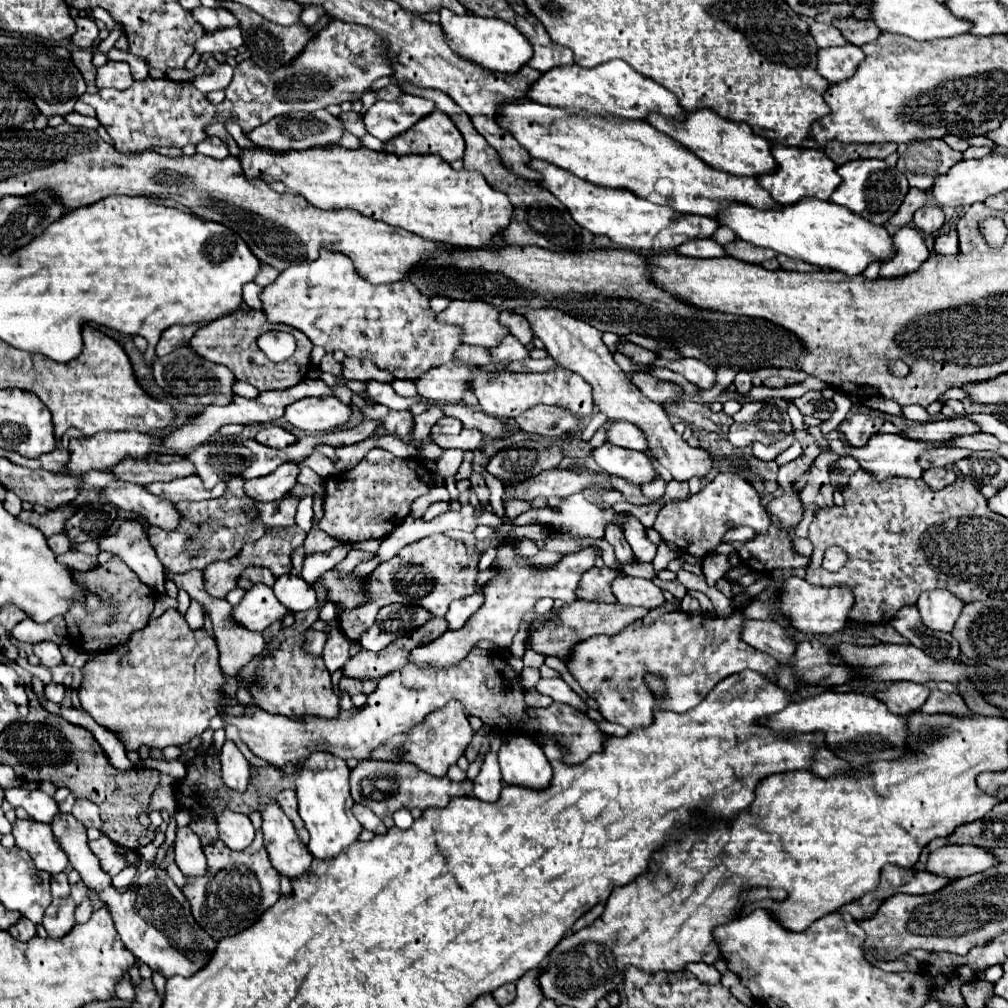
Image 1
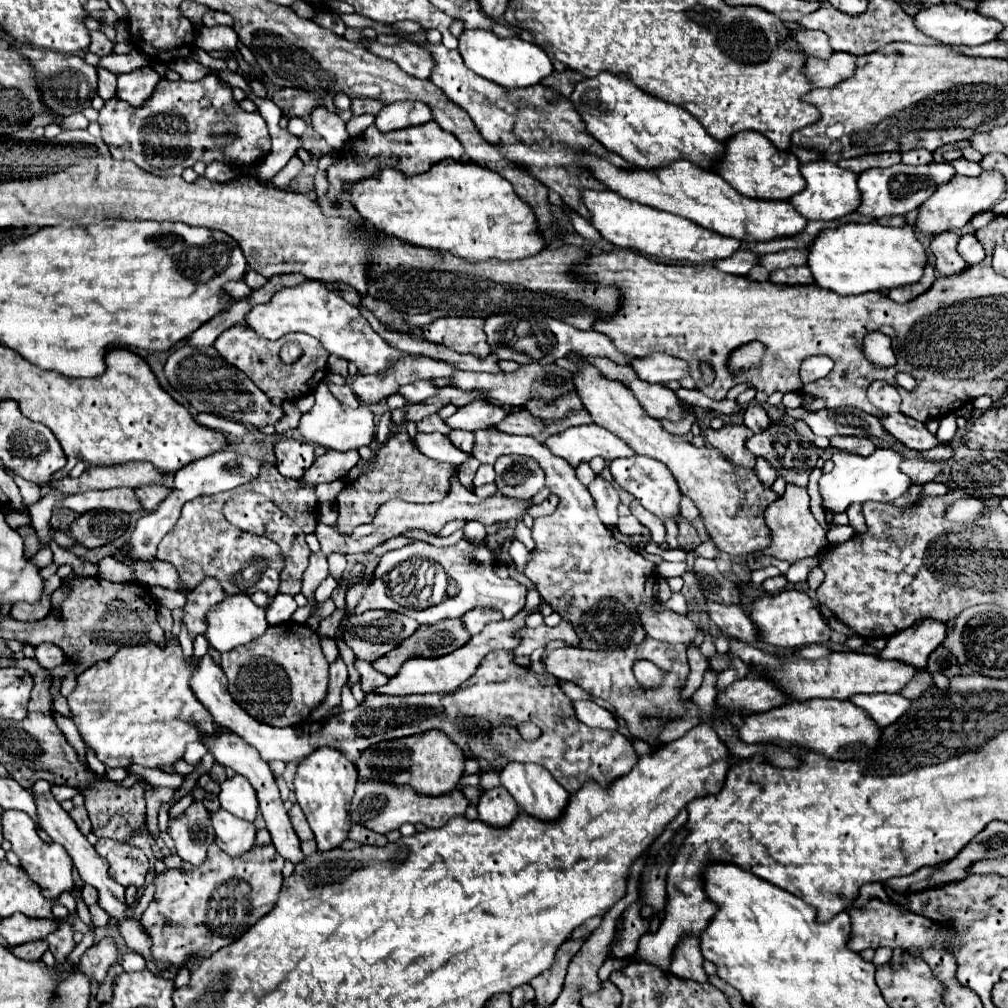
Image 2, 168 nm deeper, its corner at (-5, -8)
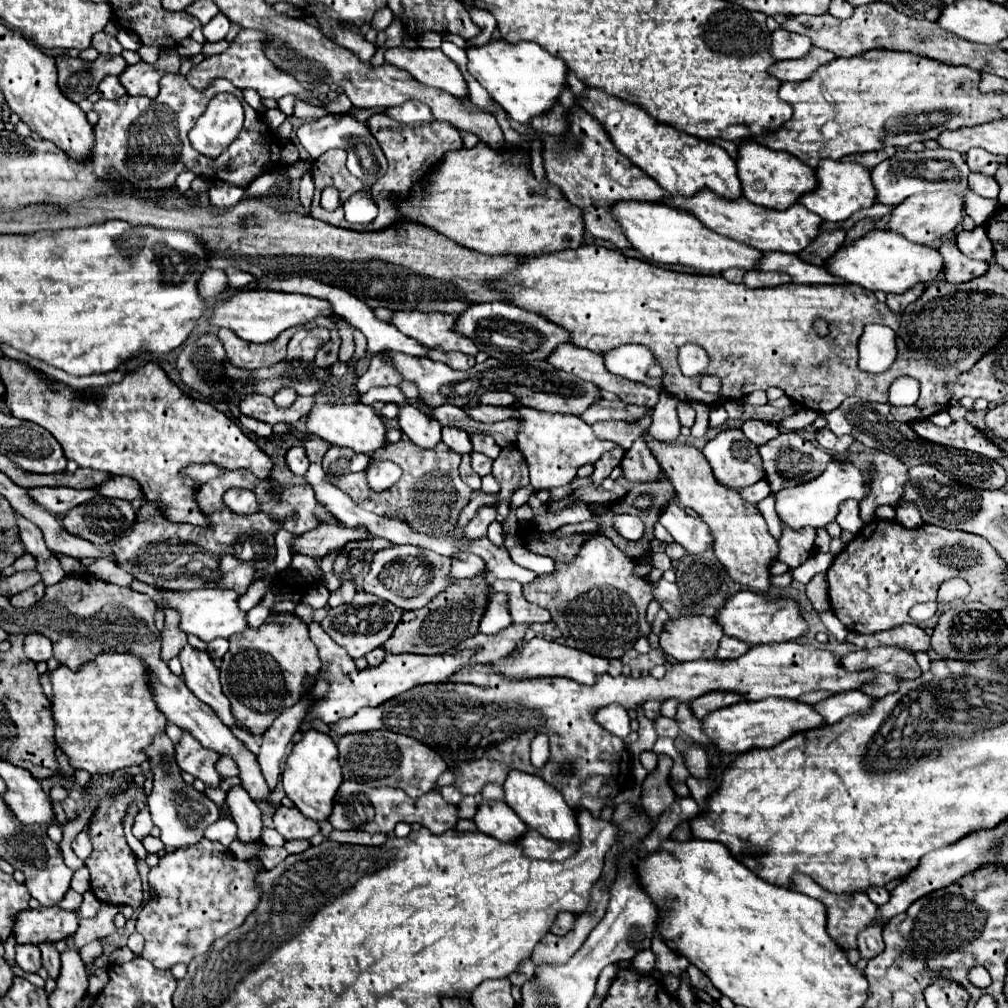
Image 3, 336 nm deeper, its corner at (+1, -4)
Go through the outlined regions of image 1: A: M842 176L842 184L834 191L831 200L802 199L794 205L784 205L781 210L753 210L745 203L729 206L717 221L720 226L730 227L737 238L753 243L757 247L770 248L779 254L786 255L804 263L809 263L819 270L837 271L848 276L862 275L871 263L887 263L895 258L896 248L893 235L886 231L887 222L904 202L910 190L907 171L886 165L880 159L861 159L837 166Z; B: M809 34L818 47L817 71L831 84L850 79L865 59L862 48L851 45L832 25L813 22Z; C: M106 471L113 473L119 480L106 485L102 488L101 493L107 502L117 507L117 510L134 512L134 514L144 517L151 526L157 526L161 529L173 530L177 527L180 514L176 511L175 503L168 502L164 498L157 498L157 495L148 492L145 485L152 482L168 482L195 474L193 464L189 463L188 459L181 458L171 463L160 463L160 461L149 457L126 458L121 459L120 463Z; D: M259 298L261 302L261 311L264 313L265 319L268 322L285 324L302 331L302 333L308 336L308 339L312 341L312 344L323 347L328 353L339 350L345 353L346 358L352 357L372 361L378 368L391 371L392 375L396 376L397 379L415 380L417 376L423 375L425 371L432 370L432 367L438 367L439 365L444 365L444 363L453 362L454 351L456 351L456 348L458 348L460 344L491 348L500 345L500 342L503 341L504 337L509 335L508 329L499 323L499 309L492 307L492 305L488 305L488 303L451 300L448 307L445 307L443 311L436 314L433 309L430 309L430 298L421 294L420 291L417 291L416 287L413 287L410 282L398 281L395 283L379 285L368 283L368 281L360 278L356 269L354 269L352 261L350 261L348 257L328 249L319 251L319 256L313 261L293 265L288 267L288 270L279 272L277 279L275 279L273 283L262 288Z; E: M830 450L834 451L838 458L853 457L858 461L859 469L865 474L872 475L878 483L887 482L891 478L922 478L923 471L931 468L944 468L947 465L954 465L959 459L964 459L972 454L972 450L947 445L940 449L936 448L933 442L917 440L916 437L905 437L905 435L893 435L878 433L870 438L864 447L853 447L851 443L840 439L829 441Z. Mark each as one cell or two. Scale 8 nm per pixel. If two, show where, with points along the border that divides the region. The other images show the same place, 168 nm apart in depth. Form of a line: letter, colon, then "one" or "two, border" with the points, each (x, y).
A: two, border (830, 200), (842, 204), (854, 213), (882, 225)
B: two, border (848, 42), (836, 46), (818, 48)
C: two, border (119, 480), (128, 480), (144, 486)
D: two, border (436, 314), (435, 319), (437, 321), (457, 325), (460, 328), (459, 338), (461, 343)
E: two, border (934, 447), (924, 450), (918, 456), (919, 466), (923, 470)

